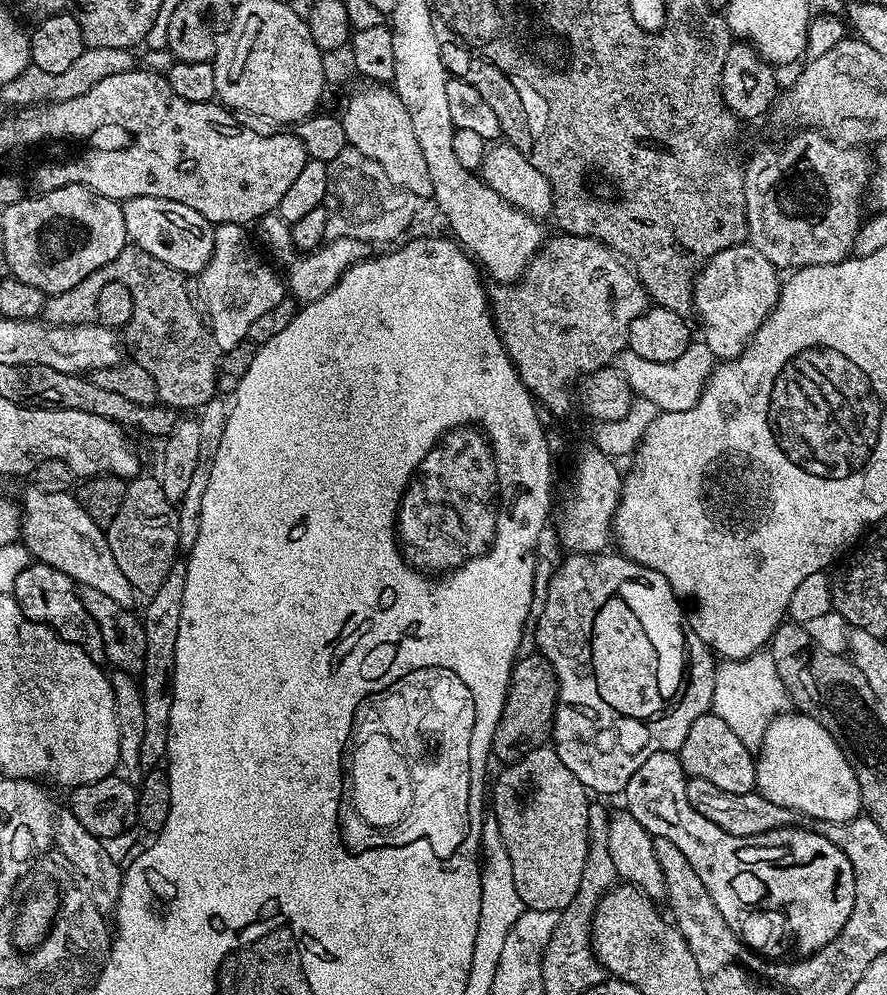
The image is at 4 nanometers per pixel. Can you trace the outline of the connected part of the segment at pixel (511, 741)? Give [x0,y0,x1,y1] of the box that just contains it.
[492,655,558,765]

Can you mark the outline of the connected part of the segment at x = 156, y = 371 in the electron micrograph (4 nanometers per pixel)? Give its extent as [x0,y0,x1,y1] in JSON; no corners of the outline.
[43,246,222,410]

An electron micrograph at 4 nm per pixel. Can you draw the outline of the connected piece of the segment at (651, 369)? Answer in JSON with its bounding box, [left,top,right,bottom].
[616,342,714,412]

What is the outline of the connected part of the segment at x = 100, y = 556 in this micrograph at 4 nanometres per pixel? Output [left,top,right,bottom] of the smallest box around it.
[20,486,138,608]

